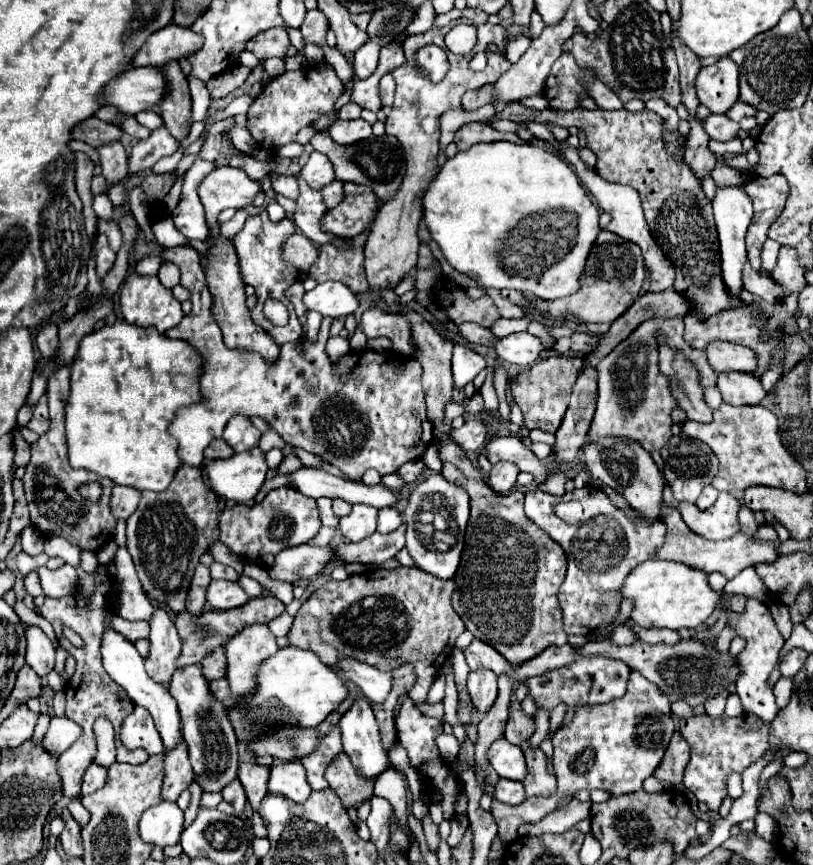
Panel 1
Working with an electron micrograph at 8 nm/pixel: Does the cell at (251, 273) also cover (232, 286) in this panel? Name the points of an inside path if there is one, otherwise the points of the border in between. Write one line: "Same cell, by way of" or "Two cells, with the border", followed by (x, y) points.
Two cells, with the border (232, 241), (236, 251), (240, 276), (242, 277), (242, 282), (244, 282), (245, 285)

